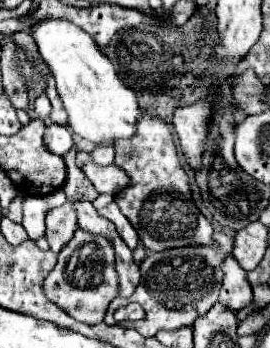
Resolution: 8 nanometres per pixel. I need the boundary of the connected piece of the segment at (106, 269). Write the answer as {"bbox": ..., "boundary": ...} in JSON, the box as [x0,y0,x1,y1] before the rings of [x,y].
{"bbox":[45,229,119,325],"boundary":[[[77,229],[73,239],[61,249],[55,269],[47,275],[45,295],[65,309],[73,319],[95,325],[105,317],[107,305],[119,295],[119,277],[115,271],[115,257],[111,243],[101,235],[91,235]]]}

